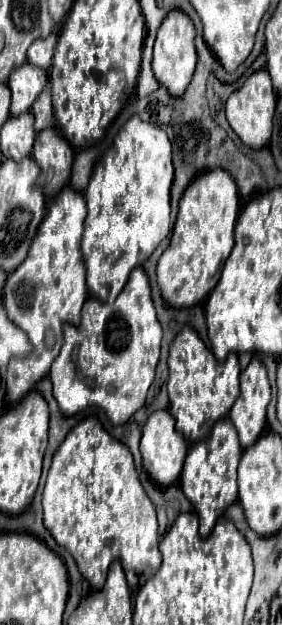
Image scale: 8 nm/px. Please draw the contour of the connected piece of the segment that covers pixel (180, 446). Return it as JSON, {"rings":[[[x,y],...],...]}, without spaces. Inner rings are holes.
{"rings":[[[167,409],[153,411],[149,419],[143,425],[143,435],[141,435],[141,457],[143,457],[143,467],[147,473],[153,477],[155,483],[161,487],[169,487],[179,481],[181,475],[181,463],[185,461],[189,443],[187,439],[177,431],[177,425],[173,423],[173,417],[169,415]]]}

